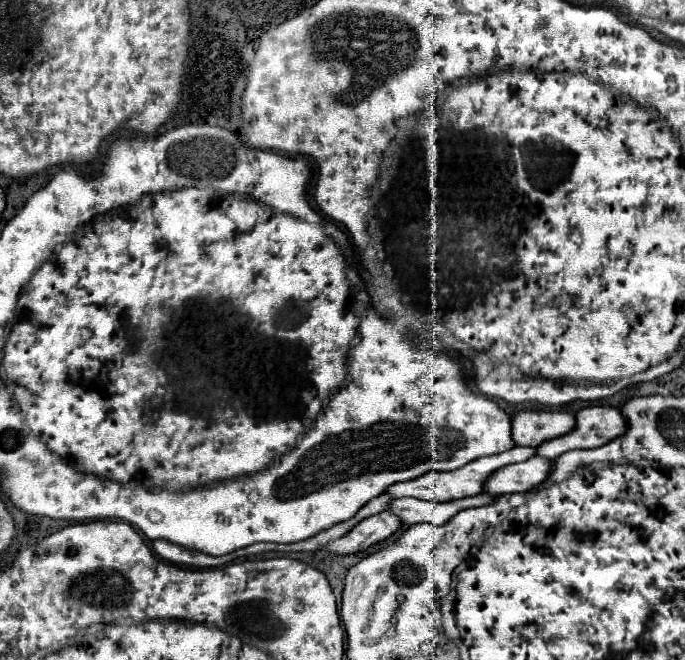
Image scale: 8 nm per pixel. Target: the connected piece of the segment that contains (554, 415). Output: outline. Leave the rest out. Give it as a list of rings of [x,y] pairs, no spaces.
[[[523,409],[513,415],[511,433],[515,445],[537,447],[543,441],[561,437],[575,427],[575,417],[565,411]]]

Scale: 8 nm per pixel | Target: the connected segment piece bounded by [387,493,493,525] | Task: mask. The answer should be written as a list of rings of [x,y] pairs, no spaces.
[[[479,493],[475,497],[465,497],[457,501],[447,503],[433,503],[425,499],[393,499],[389,505],[389,513],[397,515],[403,525],[415,525],[415,523],[431,523],[431,525],[443,525],[447,523],[455,513],[469,509],[469,507],[481,507],[491,503],[493,497],[487,493]]]

